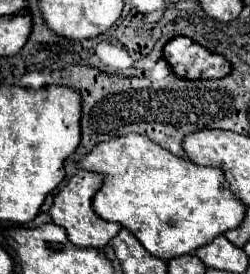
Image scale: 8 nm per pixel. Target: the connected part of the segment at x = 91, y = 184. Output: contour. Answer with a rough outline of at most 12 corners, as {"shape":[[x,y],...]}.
{"shape":[[78,170],[52,220],[76,246],[106,246],[122,228],[92,210],[104,176]]}

